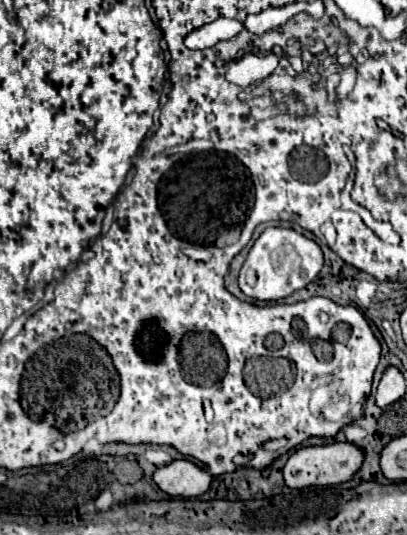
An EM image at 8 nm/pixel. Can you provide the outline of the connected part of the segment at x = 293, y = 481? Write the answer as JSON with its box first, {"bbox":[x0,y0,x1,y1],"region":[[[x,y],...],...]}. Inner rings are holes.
{"bbox":[284,442,364,488],"region":[[[334,442],[324,446],[306,446],[296,450],[286,466],[284,466],[284,480],[290,488],[306,488],[306,486],[332,486],[348,482],[362,466],[364,450],[356,444],[348,442]]]}

